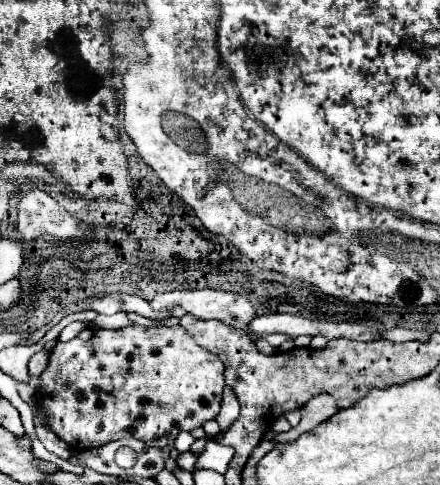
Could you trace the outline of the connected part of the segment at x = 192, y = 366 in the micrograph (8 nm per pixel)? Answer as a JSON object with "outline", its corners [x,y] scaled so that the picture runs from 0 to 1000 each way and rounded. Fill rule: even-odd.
{"outline":[[[407,668],[384,676],[193,676],[175,697],[134,705],[116,726],[111,751],[93,771],[89,833],[107,858],[107,882],[175,932],[225,924],[289,899],[334,920],[384,920],[411,887],[452,882],[498,854],[507,796],[507,746],[489,730],[443,713],[443,701]]]}

